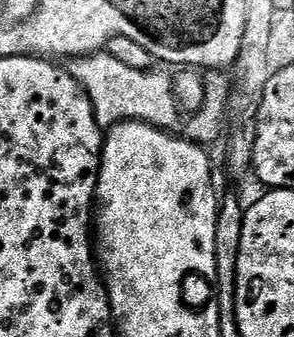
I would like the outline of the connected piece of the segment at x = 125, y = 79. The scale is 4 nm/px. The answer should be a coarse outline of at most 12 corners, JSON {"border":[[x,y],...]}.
{"border":[[115,57],[87,64],[101,128],[175,128],[178,108]]}

